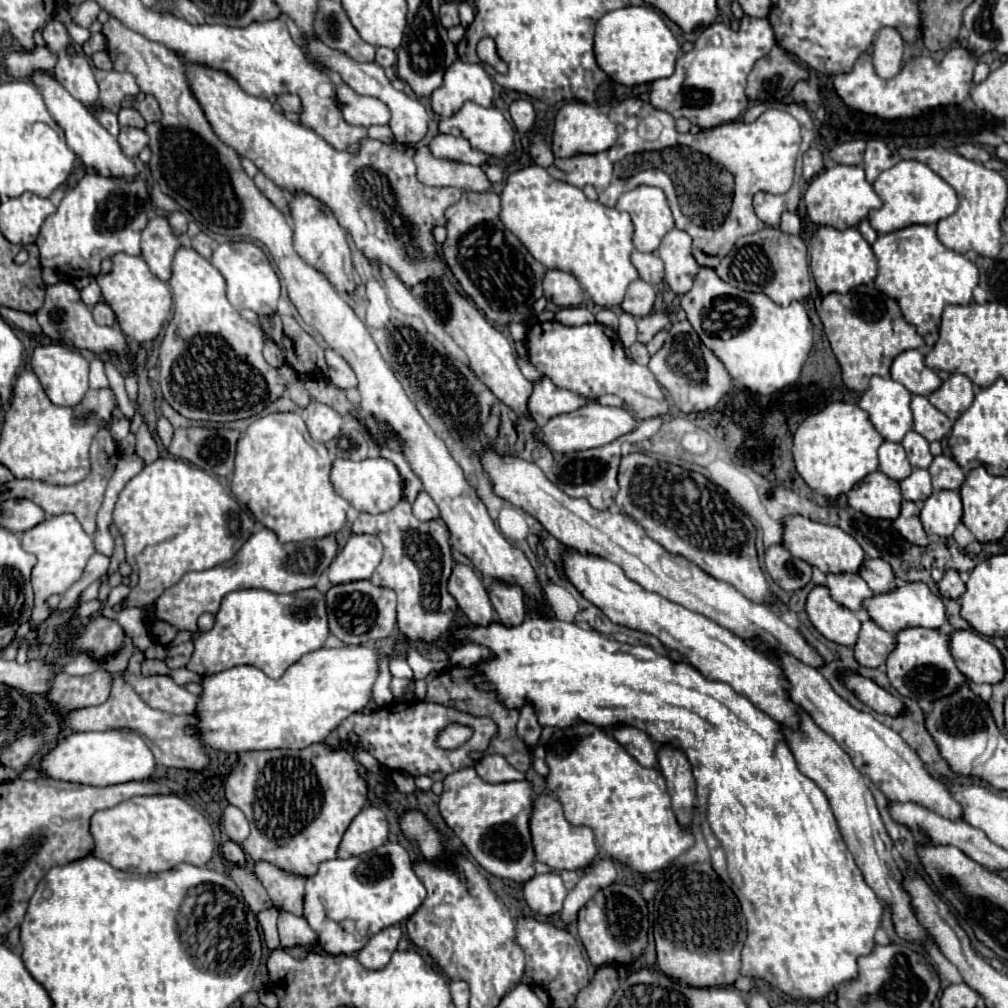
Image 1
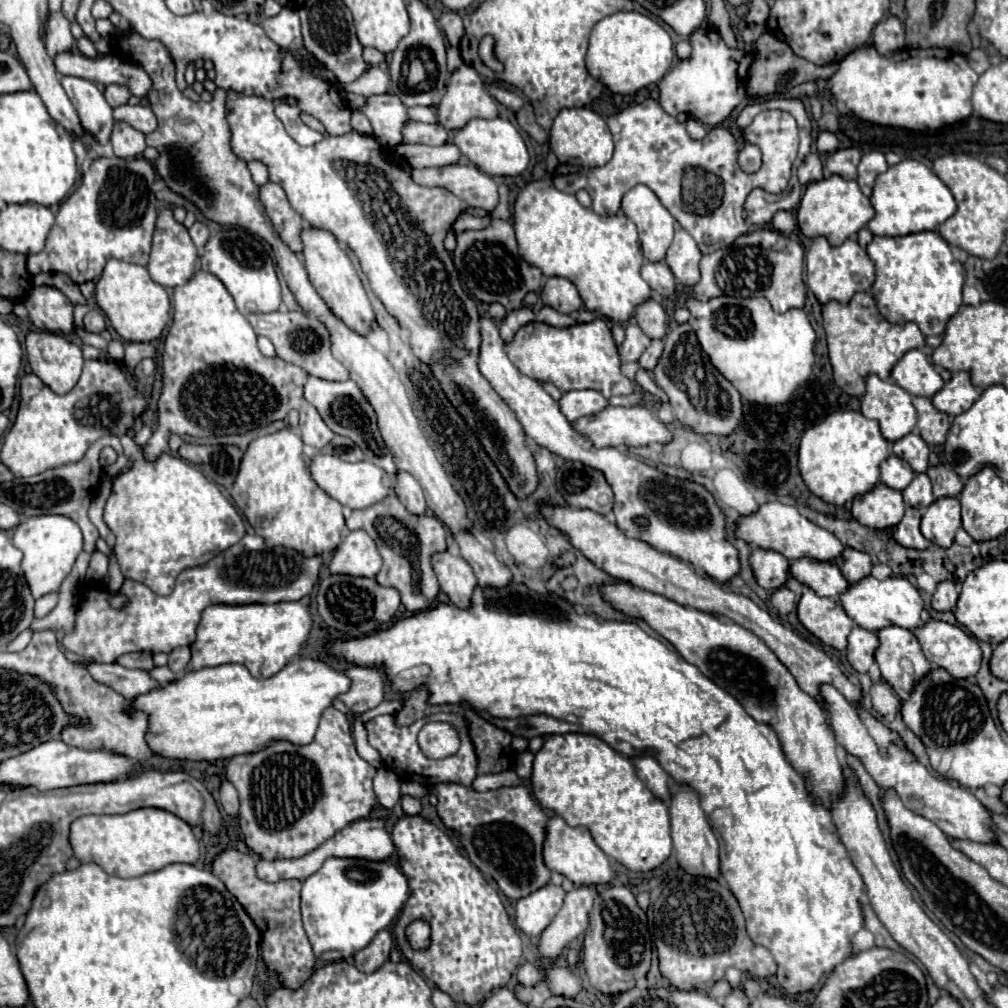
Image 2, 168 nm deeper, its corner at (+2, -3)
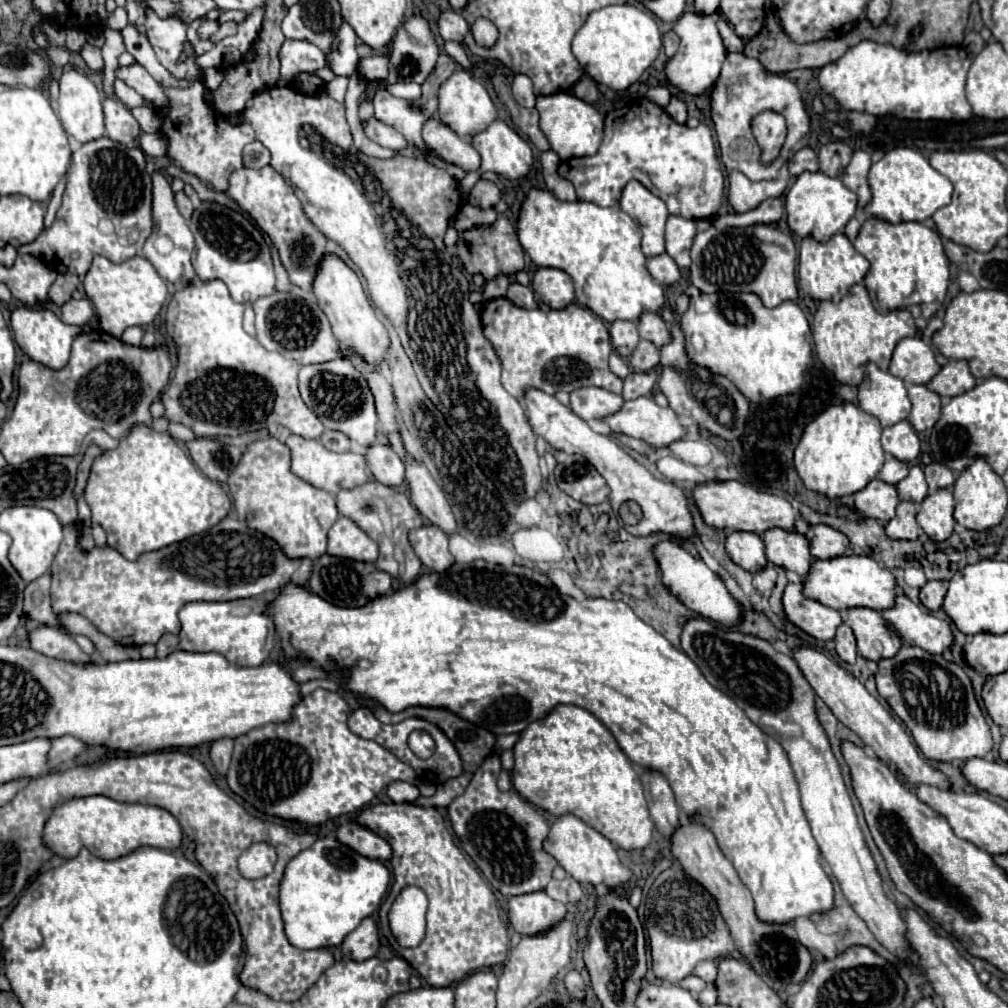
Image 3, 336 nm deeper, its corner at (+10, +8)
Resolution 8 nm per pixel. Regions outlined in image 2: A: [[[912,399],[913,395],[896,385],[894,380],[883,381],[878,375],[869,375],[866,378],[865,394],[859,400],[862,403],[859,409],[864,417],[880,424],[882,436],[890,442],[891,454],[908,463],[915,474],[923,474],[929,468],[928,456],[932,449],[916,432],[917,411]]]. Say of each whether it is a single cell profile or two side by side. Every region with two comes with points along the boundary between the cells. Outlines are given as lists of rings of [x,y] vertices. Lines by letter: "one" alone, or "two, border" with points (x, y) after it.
A: two, border (915, 431), (913, 430), (897, 438), (890, 444)

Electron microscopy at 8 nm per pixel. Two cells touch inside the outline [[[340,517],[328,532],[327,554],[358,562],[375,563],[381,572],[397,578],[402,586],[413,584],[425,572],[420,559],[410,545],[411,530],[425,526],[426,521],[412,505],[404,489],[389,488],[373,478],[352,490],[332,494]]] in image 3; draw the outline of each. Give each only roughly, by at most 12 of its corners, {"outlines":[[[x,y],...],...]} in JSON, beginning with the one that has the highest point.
{"outlines":[[[371,478],[336,498],[402,586],[425,570],[410,545],[426,521],[406,490]],[[351,518],[328,532],[327,554],[375,563],[378,544]]]}

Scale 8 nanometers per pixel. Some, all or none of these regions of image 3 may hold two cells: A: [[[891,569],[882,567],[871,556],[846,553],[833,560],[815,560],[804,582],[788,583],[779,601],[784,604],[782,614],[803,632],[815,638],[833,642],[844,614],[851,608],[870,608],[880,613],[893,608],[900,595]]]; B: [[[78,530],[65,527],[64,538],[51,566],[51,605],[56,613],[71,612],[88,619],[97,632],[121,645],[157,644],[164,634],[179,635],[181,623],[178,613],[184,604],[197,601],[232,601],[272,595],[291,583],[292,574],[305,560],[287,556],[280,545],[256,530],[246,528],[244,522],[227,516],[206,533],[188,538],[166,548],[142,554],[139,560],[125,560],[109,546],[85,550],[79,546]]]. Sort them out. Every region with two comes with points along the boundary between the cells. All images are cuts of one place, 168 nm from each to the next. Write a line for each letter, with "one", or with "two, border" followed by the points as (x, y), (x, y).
A: two, border (803, 582), (803, 592), (806, 595), (843, 612)
B: one

